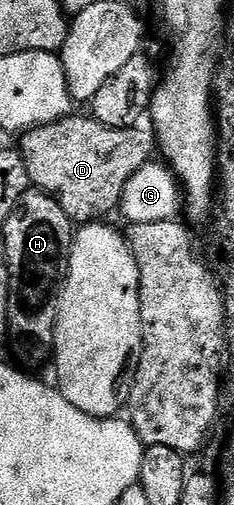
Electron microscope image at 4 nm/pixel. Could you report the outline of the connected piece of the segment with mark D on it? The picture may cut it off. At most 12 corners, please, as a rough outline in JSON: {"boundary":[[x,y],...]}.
{"boundary":[[89,114],[30,129],[31,185],[75,225],[119,211],[149,127]]}

